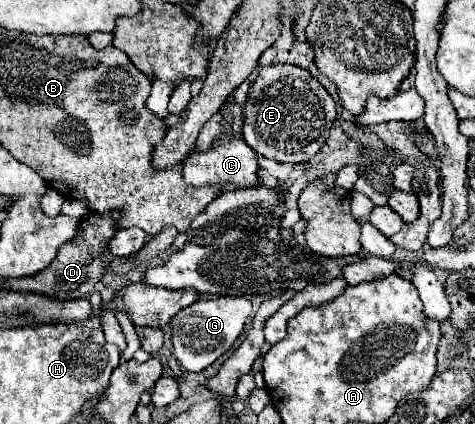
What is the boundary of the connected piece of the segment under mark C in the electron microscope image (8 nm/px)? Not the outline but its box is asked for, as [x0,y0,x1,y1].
[183,98,259,190]

